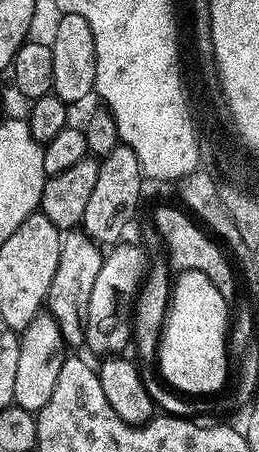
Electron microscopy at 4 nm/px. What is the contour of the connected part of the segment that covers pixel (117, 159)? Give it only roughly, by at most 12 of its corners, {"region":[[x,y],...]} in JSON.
{"region":[[118,143],[98,160],[81,231],[99,246],[123,239],[144,177]]}

